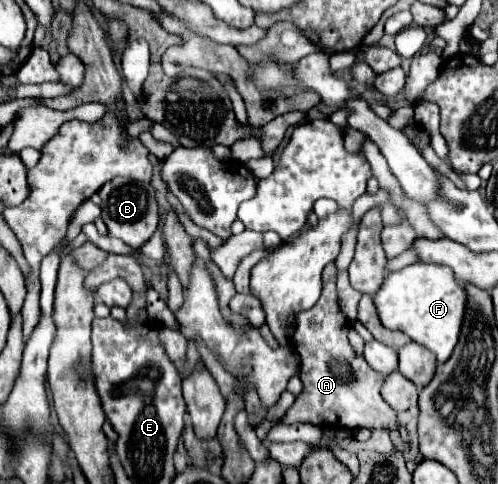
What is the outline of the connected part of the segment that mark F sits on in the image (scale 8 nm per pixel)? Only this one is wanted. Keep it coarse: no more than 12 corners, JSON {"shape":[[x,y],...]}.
{"shape":[[450,268],[390,272],[374,296],[388,330],[446,362],[466,290]]}

